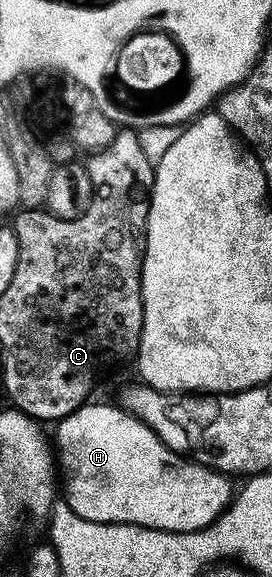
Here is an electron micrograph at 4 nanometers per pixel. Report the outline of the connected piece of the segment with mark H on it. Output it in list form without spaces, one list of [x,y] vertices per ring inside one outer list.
[[[84,403],[54,426],[53,445],[61,470],[61,493],[67,496],[67,509],[97,523],[125,523],[153,527],[174,533],[192,533],[209,527],[227,510],[233,496],[232,478],[218,473],[200,461],[174,453],[144,421],[138,421],[118,404]]]

